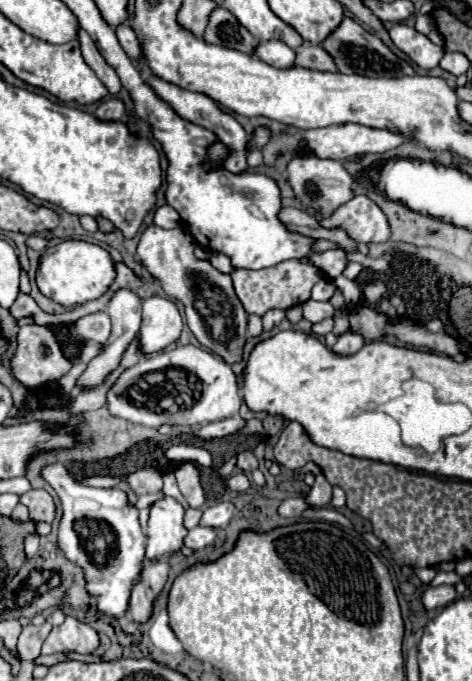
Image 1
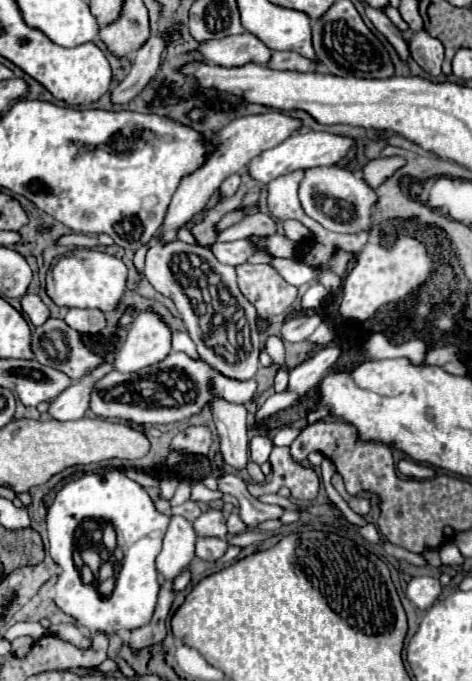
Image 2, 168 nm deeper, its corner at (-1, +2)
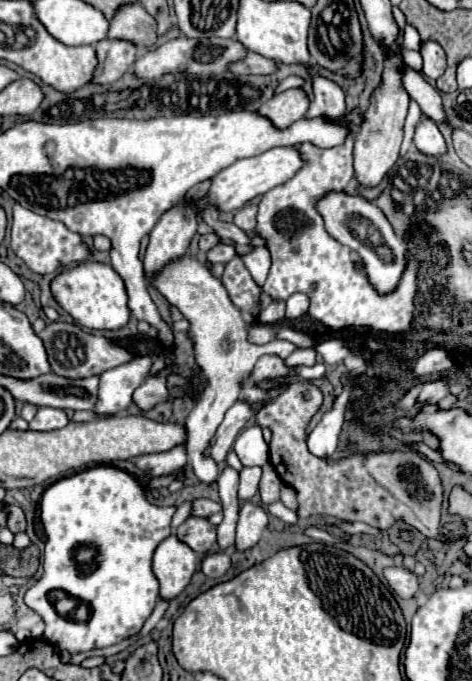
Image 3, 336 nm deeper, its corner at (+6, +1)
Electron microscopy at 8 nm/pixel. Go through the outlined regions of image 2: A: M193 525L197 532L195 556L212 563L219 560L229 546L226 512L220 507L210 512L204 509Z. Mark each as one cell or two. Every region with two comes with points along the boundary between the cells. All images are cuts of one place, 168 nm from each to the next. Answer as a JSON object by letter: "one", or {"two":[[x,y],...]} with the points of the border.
{"A":{"two":[[197,537],[210,535],[227,539]]}}

